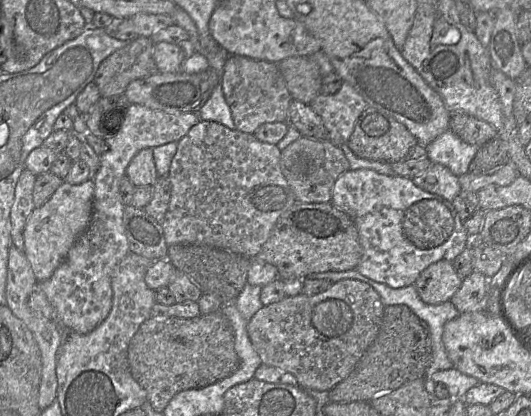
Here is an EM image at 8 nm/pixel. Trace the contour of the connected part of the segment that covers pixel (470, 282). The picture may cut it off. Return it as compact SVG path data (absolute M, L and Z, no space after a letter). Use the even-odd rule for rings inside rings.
M477 271L463 279L461 287L450 299L459 313L476 310L483 304L489 293L489 279Z

